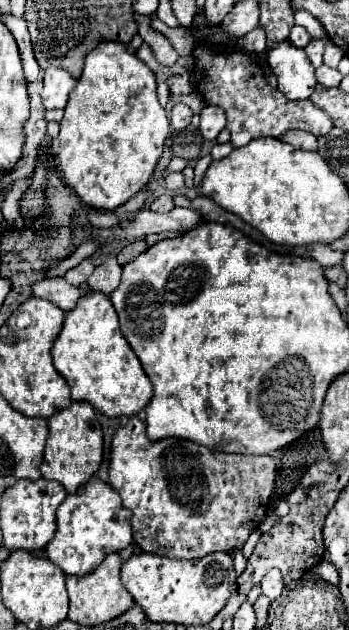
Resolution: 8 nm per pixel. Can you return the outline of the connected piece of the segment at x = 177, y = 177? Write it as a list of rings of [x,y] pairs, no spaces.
[[[169,173],[167,179],[165,179],[165,187],[167,187],[171,193],[179,193],[179,191],[185,187],[183,173]]]

